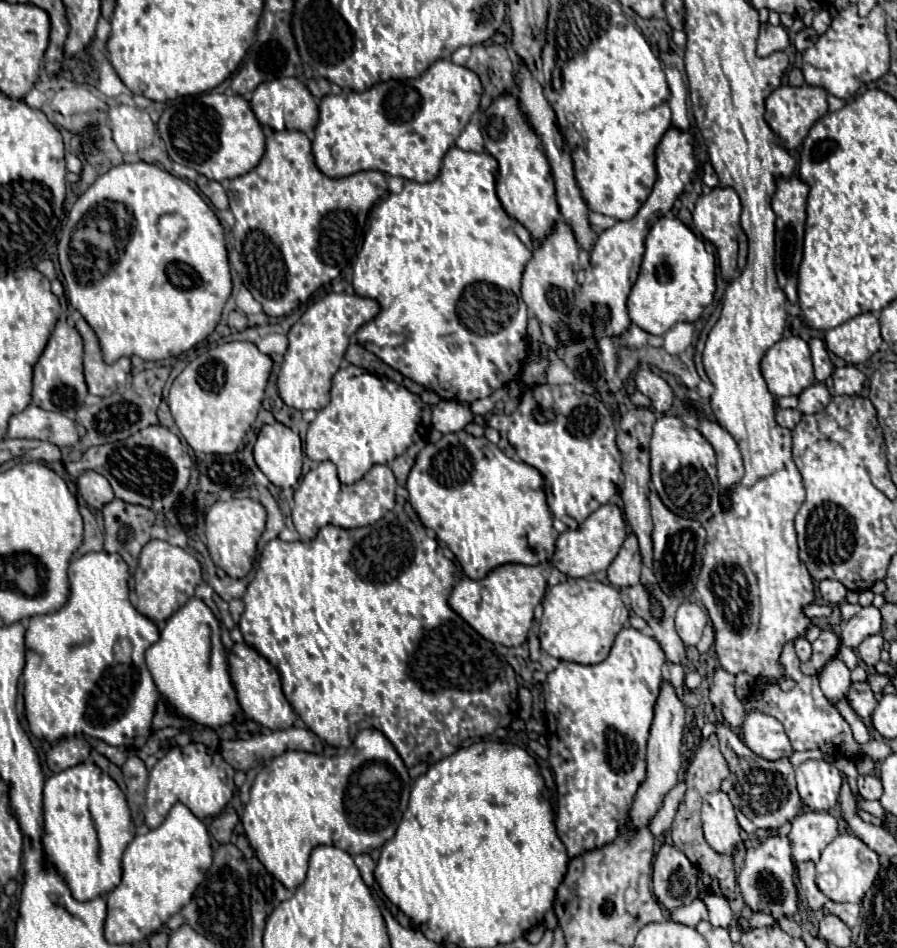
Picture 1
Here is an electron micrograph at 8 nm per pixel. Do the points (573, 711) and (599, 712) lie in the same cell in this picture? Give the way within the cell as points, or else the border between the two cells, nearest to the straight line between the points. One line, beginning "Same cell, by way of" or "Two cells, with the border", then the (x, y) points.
Same cell, by way of (574, 707)

